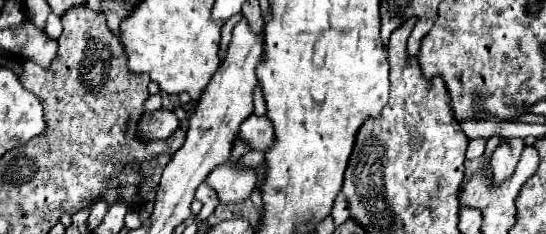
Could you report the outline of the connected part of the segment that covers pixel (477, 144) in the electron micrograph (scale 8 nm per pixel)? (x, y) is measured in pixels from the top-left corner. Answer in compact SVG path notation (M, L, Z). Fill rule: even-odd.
M482 138L470 140L465 158L468 160L473 160L475 158L481 157L484 153L486 143L487 141Z

